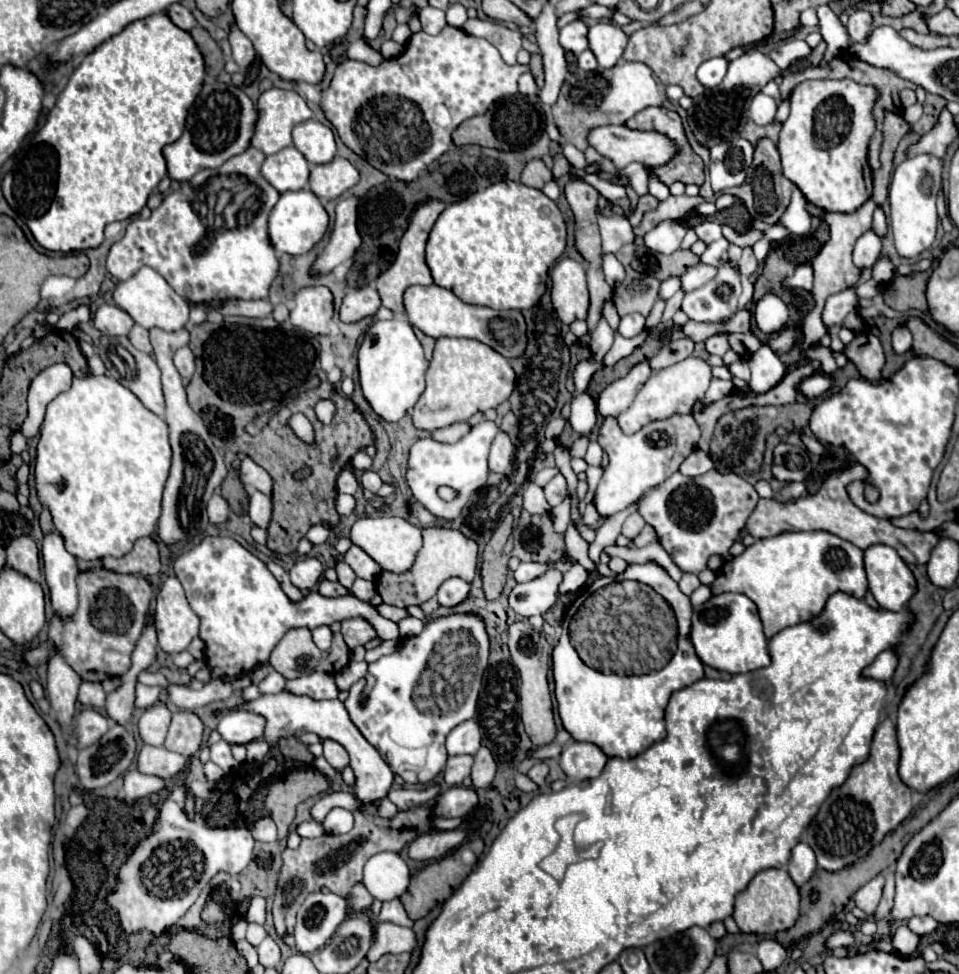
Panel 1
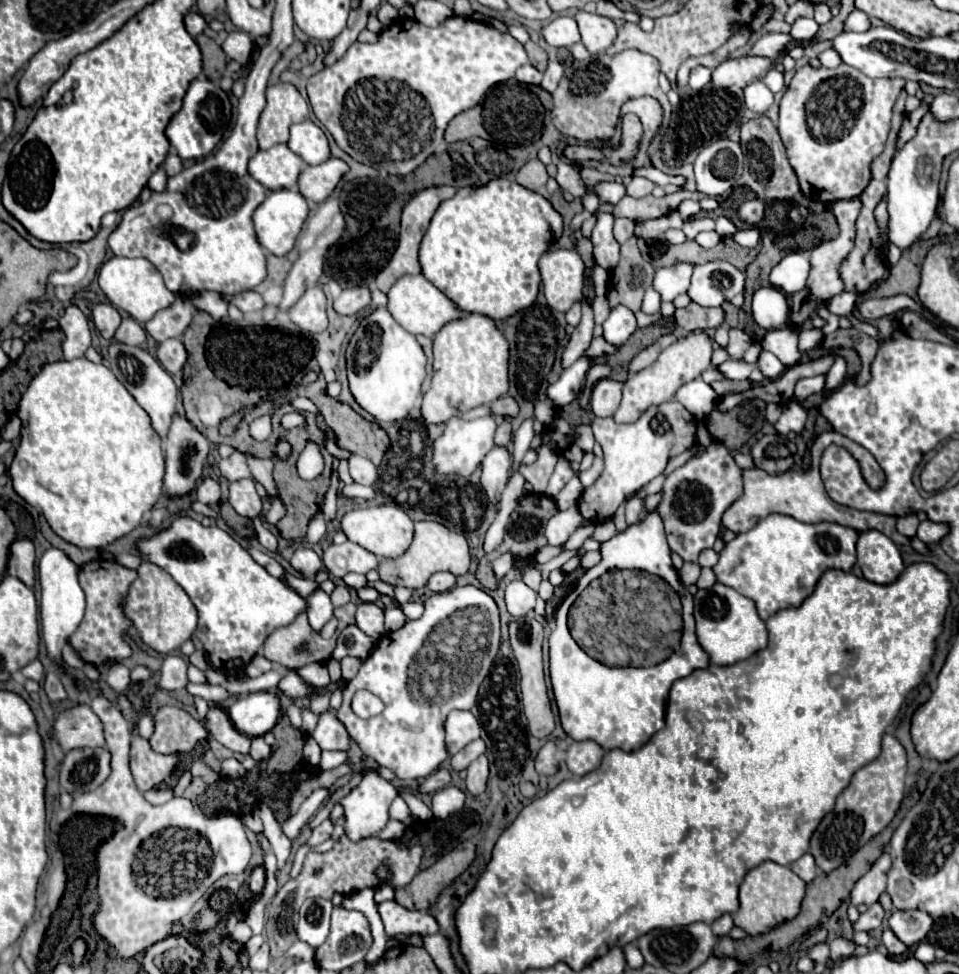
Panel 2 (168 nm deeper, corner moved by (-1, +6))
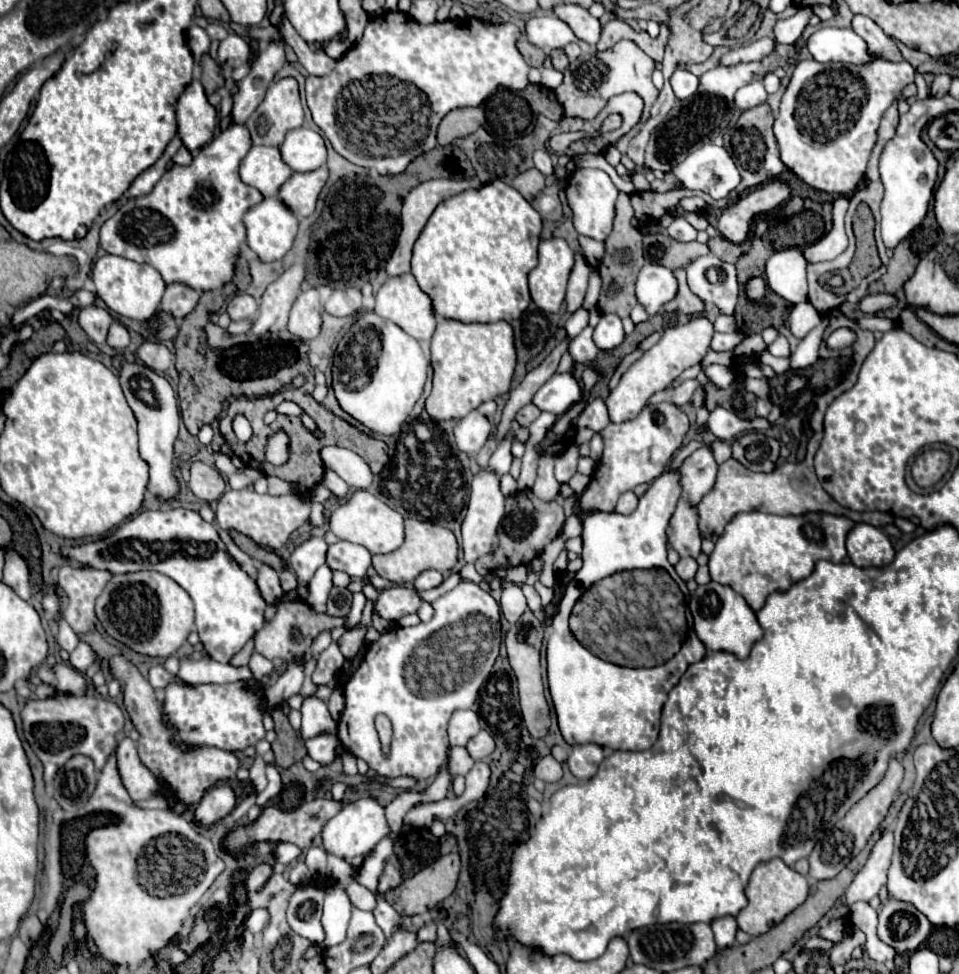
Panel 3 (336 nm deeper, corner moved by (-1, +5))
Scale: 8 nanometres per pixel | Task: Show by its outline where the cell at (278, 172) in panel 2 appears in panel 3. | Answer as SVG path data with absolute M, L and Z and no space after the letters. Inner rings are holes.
M253 146L241 162L241 180L257 188L265 198L277 196L279 188L291 178L293 170L283 162L279 148Z

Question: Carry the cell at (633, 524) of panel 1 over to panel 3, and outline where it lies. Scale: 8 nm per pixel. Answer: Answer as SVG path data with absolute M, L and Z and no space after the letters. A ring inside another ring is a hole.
M625 492L625 494L619 498L615 512L619 512L619 514L631 514L631 512L635 512L637 504L639 504L639 498L637 498L633 492Z

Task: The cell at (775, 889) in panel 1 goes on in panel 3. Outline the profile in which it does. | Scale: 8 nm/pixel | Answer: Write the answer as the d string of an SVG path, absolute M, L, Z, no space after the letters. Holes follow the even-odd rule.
M773 858L769 862L763 862L753 870L751 880L745 888L745 896L747 896L749 904L747 904L747 908L743 908L737 914L737 924L743 932L747 932L751 936L761 936L773 924L779 924L799 904L803 904L807 898L807 892L809 892L807 878L801 876L799 872L795 872L793 868L789 868L781 858Z

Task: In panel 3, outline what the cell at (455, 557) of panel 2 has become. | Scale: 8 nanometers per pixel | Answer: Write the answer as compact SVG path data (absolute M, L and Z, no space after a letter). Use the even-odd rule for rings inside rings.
M405 520L405 542L391 554L379 554L373 556L373 568L379 576L395 582L395 578L403 584L411 584L421 572L425 570L439 570L447 572L457 564L459 556L459 544L451 530L441 528L431 522L419 522L419 520Z

